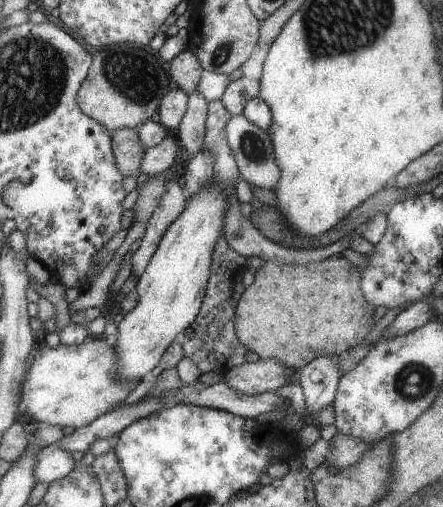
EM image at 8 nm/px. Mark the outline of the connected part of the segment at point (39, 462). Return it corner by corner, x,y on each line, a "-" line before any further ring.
57,442
41,447
35,456
35,468
33,468
35,483
48,485
53,480
63,478
73,470
74,464
71,453
59,448

